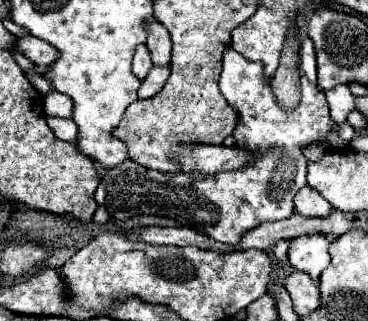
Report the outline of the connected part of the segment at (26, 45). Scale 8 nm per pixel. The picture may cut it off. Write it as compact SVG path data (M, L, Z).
M22 36L16 40L16 50L20 50L24 56L28 56L38 66L50 66L54 60L58 60L58 50L52 44L46 44L40 38L34 36Z

